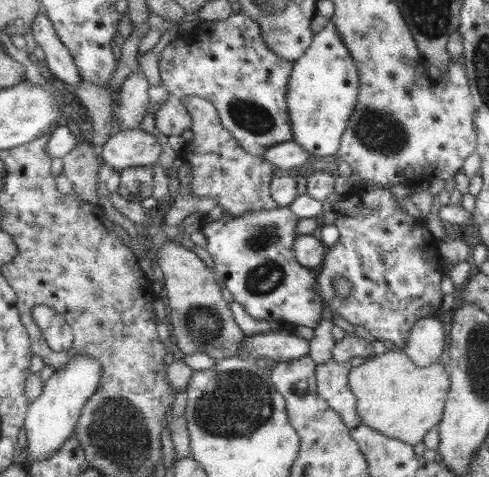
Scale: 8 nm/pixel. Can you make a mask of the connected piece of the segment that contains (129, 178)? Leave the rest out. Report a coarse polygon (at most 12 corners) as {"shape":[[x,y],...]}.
{"shape":[[154,166],[125,168],[118,193],[131,202],[154,197]]}

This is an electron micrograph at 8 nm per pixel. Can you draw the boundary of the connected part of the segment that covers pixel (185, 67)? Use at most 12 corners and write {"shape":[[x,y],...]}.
{"shape":[[201,21],[158,59],[154,135],[209,101],[250,156],[292,141],[287,78],[259,23]]}

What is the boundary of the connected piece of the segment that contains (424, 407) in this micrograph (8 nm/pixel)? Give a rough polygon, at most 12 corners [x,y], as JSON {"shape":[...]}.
{"shape":[[388,347],[347,372],[363,425],[413,446],[449,379]]}

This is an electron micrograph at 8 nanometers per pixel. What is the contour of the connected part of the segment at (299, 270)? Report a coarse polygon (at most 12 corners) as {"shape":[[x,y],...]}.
{"shape":[[289,207],[221,213],[200,231],[249,316],[315,328],[315,269]]}

